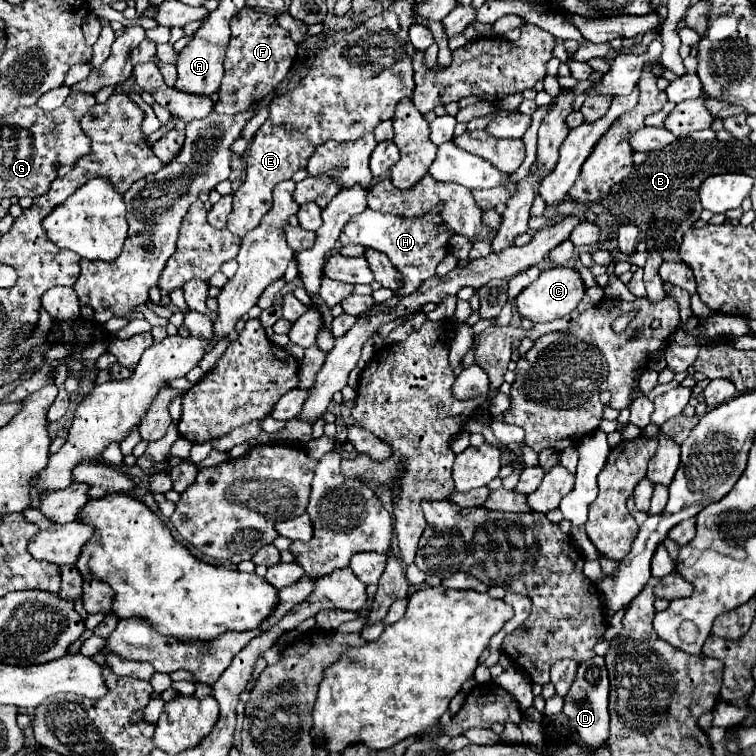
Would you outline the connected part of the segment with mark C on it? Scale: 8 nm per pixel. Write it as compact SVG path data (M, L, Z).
M557 266L557 268L547 268L541 272L541 276L527 286L519 296L517 296L517 310L521 316L529 318L531 322L551 322L557 320L569 312L573 312L577 308L577 304L583 300L585 296L585 284L579 276L579 272L575 272L573 268L565 268L565 266Z

